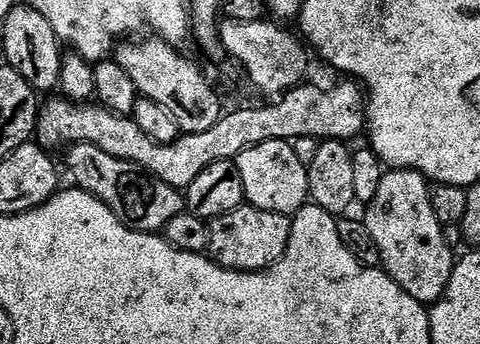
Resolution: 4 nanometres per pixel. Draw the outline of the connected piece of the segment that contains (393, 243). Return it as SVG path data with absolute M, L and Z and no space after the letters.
M387 170L380 181L380 189L376 189L376 197L365 208L366 231L370 234L373 250L380 260L381 270L391 275L416 301L423 305L433 305L446 291L450 275L454 272L455 256L450 256L450 247L446 244L444 224L438 220L432 209L430 200L431 184L418 171Z

